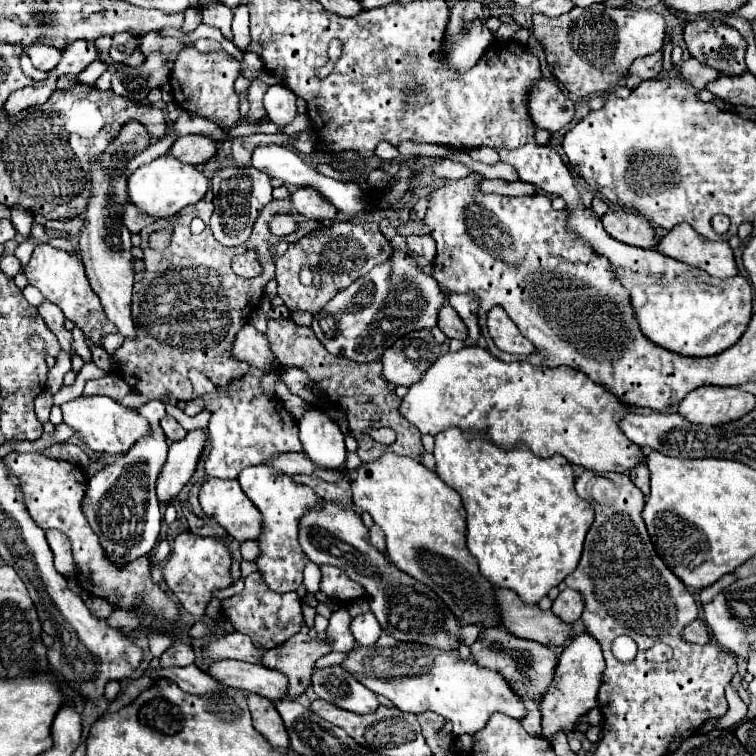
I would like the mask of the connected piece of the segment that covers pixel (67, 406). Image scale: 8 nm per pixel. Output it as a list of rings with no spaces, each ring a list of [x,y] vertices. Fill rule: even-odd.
[[[78,396],[62,404],[62,414],[64,414],[64,422],[70,428],[74,428],[78,438],[90,450],[100,452],[100,454],[104,452],[106,454],[124,454],[124,450],[128,450],[128,446],[136,442],[136,438],[140,438],[142,434],[148,434],[146,418],[140,418],[140,414],[136,414],[134,410],[126,406],[120,406],[116,400],[108,396]]]

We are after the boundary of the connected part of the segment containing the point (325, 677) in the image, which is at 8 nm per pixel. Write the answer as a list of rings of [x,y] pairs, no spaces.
[[[340,666],[316,670],[312,676],[312,686],[322,700],[348,712],[370,714],[380,706],[376,694],[356,682],[356,678],[350,678],[346,670],[340,670]]]

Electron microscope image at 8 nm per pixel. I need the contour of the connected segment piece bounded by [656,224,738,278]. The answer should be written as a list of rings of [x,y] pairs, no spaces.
[[[678,224],[668,230],[668,234],[658,238],[656,250],[660,254],[668,254],[668,258],[680,260],[688,266],[696,266],[718,278],[738,274],[728,242],[712,242],[696,234],[696,230],[688,224]]]

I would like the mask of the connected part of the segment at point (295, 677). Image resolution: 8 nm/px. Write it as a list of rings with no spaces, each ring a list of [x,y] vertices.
[[[304,632],[290,636],[276,648],[260,648],[260,664],[270,670],[278,670],[288,678],[288,698],[300,696],[310,686],[314,662],[328,654],[330,646],[324,640],[316,640]]]

